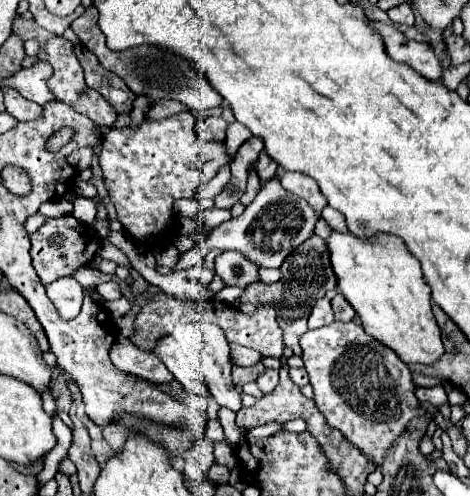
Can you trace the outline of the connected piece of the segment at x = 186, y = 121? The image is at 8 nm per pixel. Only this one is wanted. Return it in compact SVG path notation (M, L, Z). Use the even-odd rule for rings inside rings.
M182 111L160 121L144 121L138 129L122 127L104 135L100 153L104 181L124 231L138 241L150 241L150 237L166 231L172 231L174 237L176 217L172 203L182 197L194 197L202 183L230 163L224 143L200 143L194 127L196 117L190 111Z

